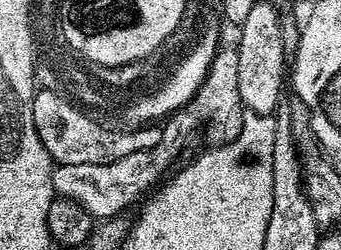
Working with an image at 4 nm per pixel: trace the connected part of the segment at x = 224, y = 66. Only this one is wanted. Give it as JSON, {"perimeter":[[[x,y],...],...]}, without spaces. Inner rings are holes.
{"perimeter":[[[225,44],[218,49],[209,74],[193,98],[170,114],[161,126],[161,139],[155,148],[131,152],[131,156],[123,156],[123,160],[111,164],[60,164],[53,171],[53,193],[73,199],[95,220],[114,218],[128,211],[128,206],[136,207],[142,201],[141,194],[148,195],[162,181],[160,178],[172,168],[185,146],[196,140],[204,126],[209,144],[230,142],[241,131],[245,117],[239,96],[239,56],[232,45]]]}

